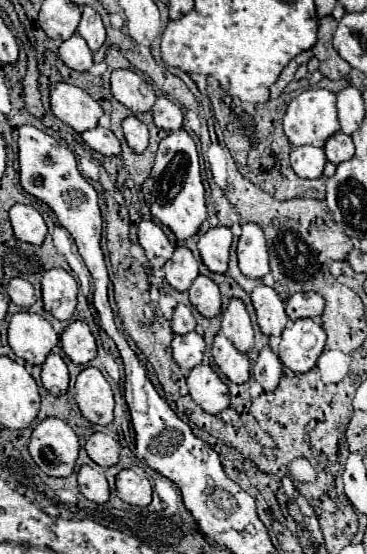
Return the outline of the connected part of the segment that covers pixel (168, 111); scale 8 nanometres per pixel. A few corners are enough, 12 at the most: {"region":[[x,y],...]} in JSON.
{"region":[[158,97],[152,113],[156,127],[182,129],[182,111],[168,97]]}

